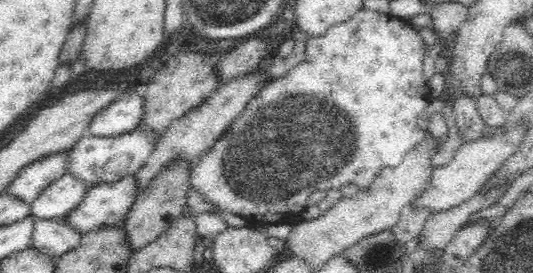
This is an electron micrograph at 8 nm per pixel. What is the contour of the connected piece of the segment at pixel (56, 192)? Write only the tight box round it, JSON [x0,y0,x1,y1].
[31,172,92,219]

